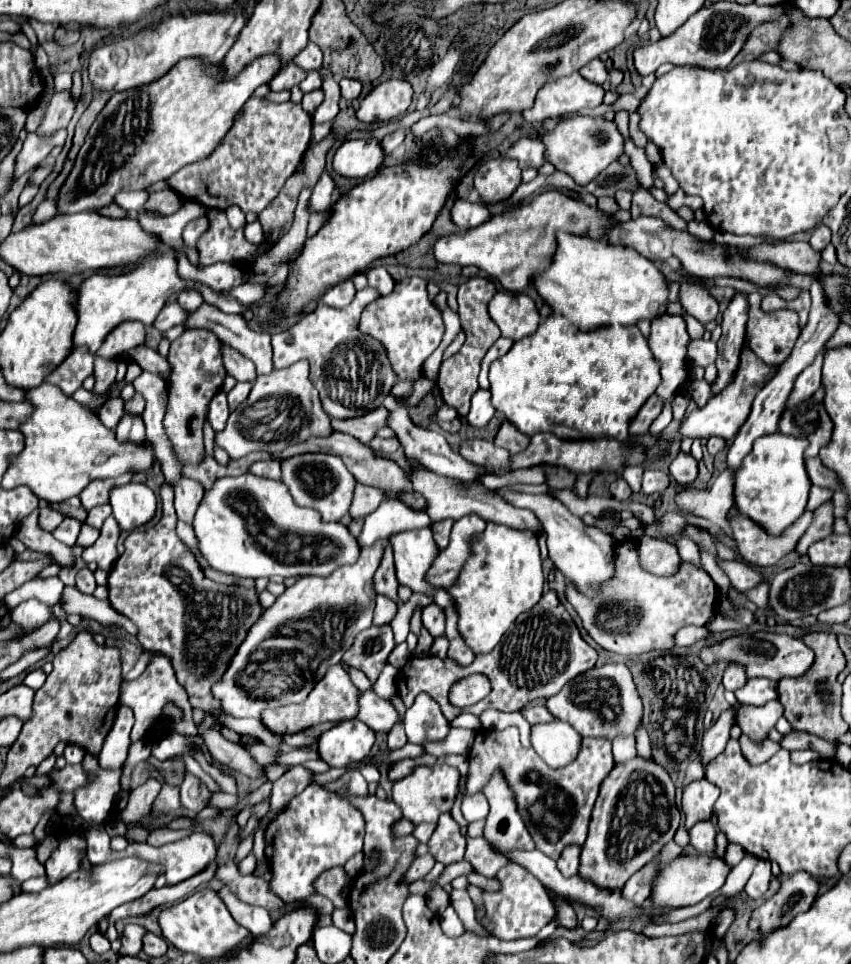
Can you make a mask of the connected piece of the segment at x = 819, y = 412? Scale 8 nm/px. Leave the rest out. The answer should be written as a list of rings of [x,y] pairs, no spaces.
[[[810,399],[786,411],[778,423],[778,431],[786,435],[798,435],[810,441],[810,447],[806,449],[806,459],[818,457],[818,451],[830,443],[832,429],[834,423],[826,413],[824,405]]]

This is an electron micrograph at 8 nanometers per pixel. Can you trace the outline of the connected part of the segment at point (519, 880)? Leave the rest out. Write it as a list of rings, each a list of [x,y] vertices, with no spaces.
[[[516,863],[502,867],[496,877],[502,881],[502,889],[492,895],[484,893],[484,905],[486,905],[486,917],[488,917],[488,923],[484,927],[498,939],[536,937],[556,914],[554,903],[548,897],[544,885]]]

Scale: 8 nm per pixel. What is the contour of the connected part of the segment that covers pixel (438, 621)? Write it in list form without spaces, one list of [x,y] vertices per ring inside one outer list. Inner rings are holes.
[[[430,603],[422,611],[422,623],[430,631],[432,637],[444,635],[444,625],[446,625],[446,615],[444,609],[440,609],[436,603]]]

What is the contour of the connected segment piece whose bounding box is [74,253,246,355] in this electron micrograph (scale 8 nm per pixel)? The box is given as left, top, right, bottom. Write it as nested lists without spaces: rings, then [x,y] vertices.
[[[162,253],[146,259],[142,265],[138,265],[132,273],[124,275],[100,275],[94,273],[94,277],[88,277],[82,281],[82,285],[76,291],[76,315],[78,315],[78,325],[74,329],[74,347],[88,347],[88,351],[94,355],[100,345],[106,341],[110,331],[116,329],[116,325],[132,319],[132,321],[142,321],[144,325],[152,325],[160,309],[164,307],[166,299],[180,291],[182,287],[196,287],[202,291],[206,303],[218,305],[226,313],[242,313],[246,307],[240,305],[236,299],[228,295],[218,295],[210,287],[202,283],[192,283],[184,281],[176,275],[176,255],[174,253]]]

